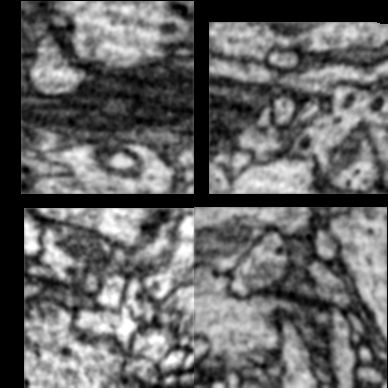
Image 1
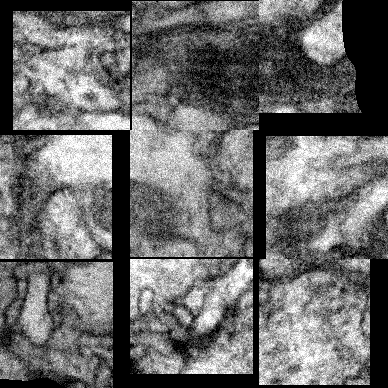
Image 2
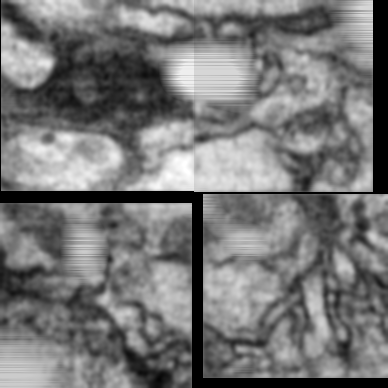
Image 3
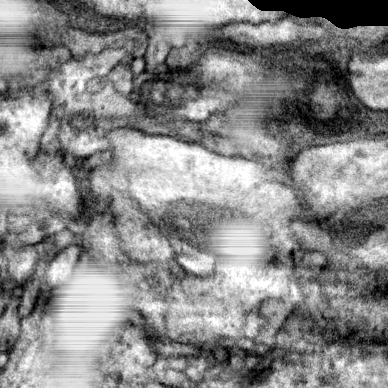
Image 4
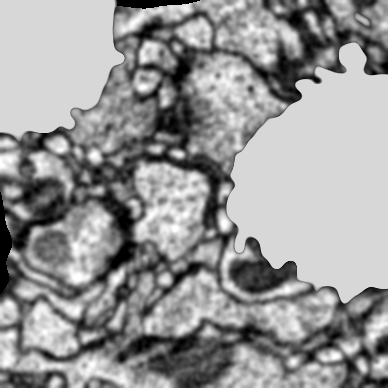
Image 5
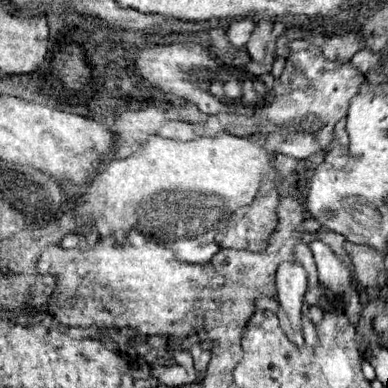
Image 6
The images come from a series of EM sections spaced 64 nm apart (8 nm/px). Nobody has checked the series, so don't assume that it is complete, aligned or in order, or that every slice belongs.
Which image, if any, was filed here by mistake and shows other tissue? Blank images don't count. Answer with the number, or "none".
5

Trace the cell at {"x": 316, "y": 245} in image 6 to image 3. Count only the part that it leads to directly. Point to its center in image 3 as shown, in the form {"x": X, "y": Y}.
{"x": 342, "y": 265}

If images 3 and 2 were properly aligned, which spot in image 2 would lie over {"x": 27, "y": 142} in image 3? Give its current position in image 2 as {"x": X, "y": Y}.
{"x": 346, "y": 140}

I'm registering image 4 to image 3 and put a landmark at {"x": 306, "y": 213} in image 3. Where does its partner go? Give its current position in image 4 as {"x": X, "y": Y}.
{"x": 102, "y": 217}

